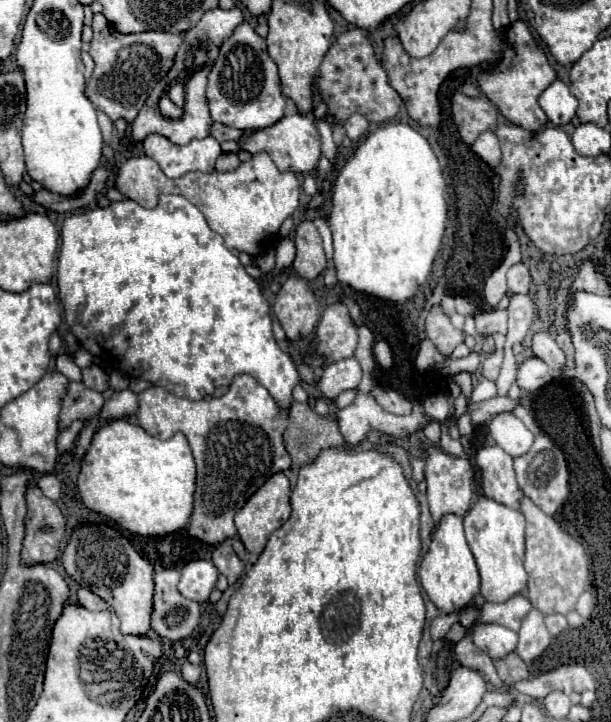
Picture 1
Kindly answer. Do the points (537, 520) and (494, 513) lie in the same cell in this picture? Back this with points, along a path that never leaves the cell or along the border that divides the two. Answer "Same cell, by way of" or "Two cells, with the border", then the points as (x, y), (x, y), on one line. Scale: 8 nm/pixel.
Two cells, with the border (521, 511), (524, 515), (526, 523), (524, 568), (526, 569), (526, 572), (529, 576), (528, 586)

